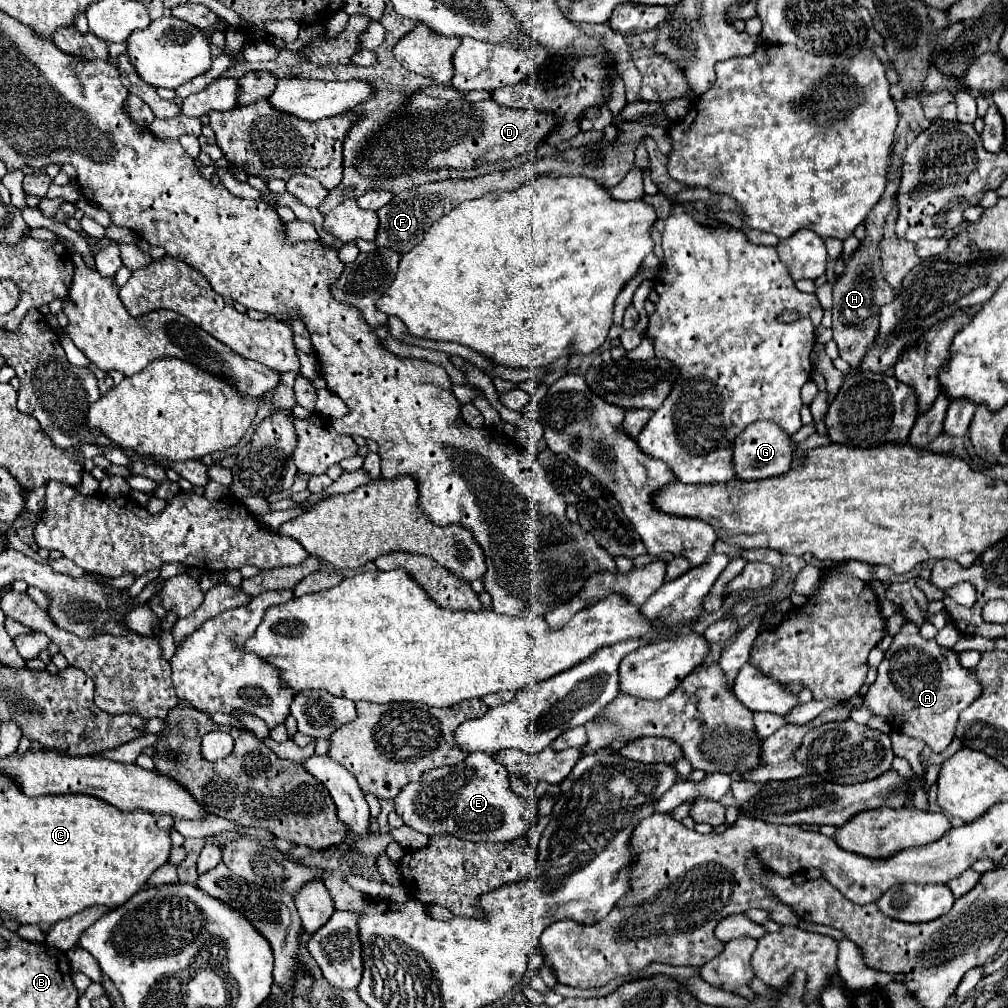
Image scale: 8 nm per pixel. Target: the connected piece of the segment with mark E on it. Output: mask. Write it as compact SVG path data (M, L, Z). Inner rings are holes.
M470 753L460 765L454 767L438 767L422 775L420 781L410 783L404 791L394 799L396 813L402 817L406 825L412 829L432 837L436 833L448 833L458 839L474 841L474 843L510 843L522 835L536 823L534 807L520 795L510 789L508 771L488 753Z

